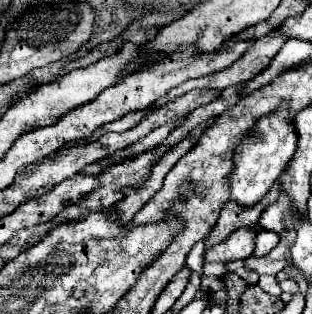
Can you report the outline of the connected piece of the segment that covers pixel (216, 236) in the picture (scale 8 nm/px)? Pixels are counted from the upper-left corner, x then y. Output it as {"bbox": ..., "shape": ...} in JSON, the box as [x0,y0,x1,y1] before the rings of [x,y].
{"bbox":[205,185,279,251],"shape":[[[275,185],[269,189],[269,193],[263,197],[263,201],[259,201],[257,205],[253,205],[251,209],[239,209],[239,205],[235,205],[235,201],[229,201],[223,205],[217,223],[213,225],[213,229],[209,231],[209,235],[205,237],[205,251],[209,247],[213,247],[215,243],[227,239],[229,233],[233,233],[239,227],[247,227],[247,225],[255,225],[259,221],[259,213],[263,213],[263,209],[267,205],[271,205],[271,201],[275,201],[275,197],[279,195],[279,189],[275,189]]]}

